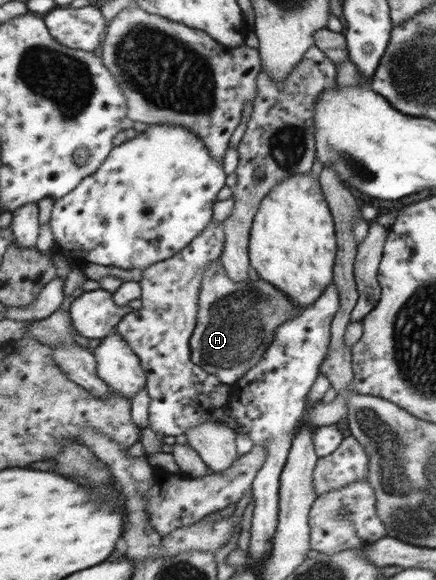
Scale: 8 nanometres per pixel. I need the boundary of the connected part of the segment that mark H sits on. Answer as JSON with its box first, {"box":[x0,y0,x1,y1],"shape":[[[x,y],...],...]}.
{"box":[189,260,304,384],"shape":[[[219,260],[213,261],[203,273],[199,311],[189,346],[193,363],[219,376],[222,383],[233,384],[263,359],[276,329],[289,317],[299,316],[304,308],[293,304],[281,289],[264,280],[243,284],[231,281],[221,265]]]}

